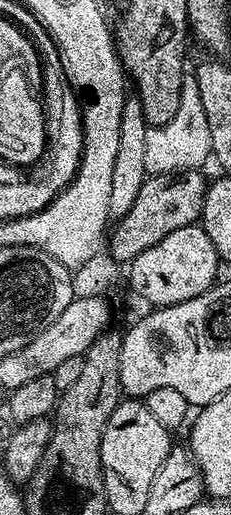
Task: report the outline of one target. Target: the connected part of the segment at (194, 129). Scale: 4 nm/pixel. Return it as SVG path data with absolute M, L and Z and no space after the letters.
M192 71L183 72L183 90L180 108L176 115L164 125L149 126L144 139L144 167L149 176L182 172L185 169L201 168L202 163L211 158L211 136L204 105L200 100L200 89Z

